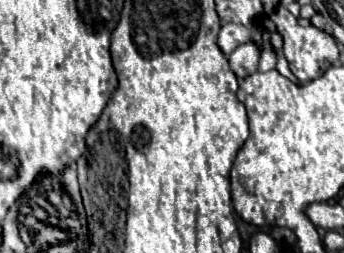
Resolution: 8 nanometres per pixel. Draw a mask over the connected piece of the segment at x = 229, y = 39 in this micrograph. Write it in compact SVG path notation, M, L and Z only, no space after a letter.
M222 24L222 30L218 34L218 46L222 48L224 54L230 54L238 44L244 44L250 40L252 40L250 28L242 24Z

